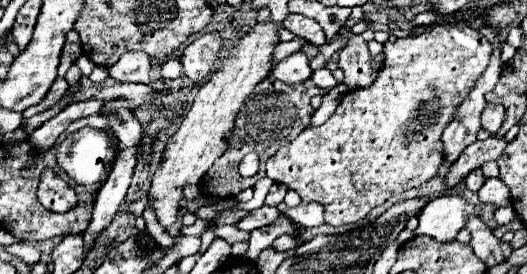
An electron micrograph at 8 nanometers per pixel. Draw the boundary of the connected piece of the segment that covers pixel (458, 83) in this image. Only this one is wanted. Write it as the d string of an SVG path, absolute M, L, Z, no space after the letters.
M432 25L430 31L384 43L384 65L376 81L366 88L348 91L336 107L336 113L318 127L306 127L294 141L278 149L266 161L266 173L272 181L294 189L302 201L318 201L324 205L324 219L332 227L350 225L364 219L370 209L388 197L400 195L412 187L420 187L432 179L444 159L440 135L448 119L456 113L460 99L472 89L476 75L484 71L492 55L492 45L480 31L464 25Z

